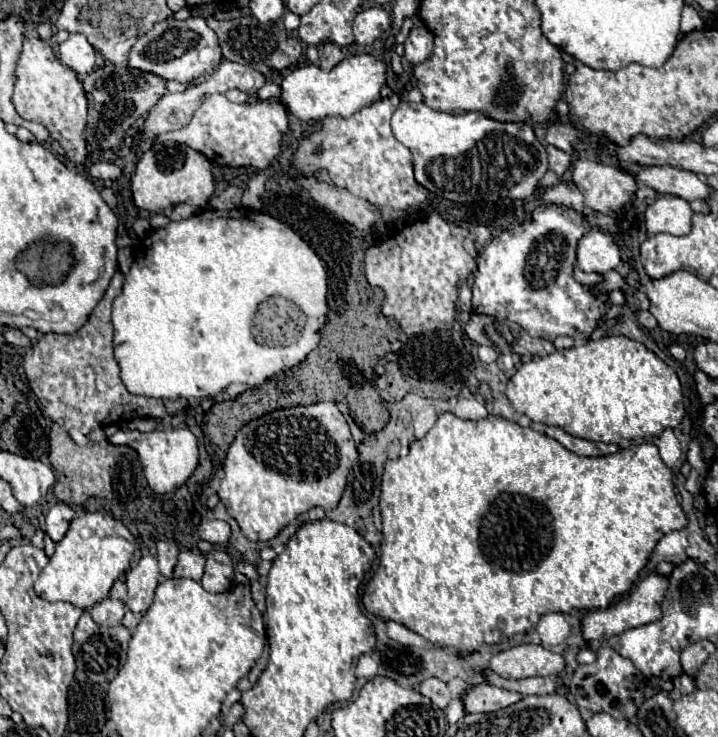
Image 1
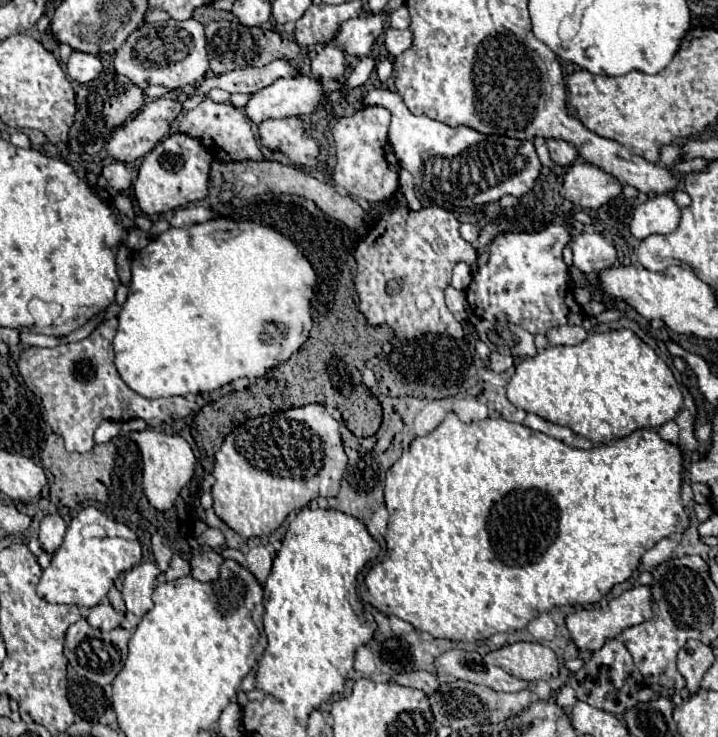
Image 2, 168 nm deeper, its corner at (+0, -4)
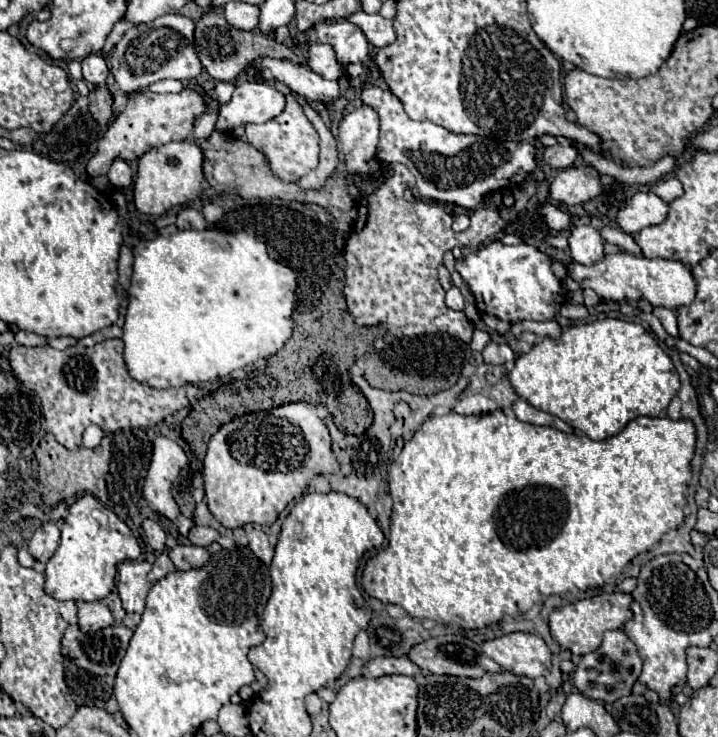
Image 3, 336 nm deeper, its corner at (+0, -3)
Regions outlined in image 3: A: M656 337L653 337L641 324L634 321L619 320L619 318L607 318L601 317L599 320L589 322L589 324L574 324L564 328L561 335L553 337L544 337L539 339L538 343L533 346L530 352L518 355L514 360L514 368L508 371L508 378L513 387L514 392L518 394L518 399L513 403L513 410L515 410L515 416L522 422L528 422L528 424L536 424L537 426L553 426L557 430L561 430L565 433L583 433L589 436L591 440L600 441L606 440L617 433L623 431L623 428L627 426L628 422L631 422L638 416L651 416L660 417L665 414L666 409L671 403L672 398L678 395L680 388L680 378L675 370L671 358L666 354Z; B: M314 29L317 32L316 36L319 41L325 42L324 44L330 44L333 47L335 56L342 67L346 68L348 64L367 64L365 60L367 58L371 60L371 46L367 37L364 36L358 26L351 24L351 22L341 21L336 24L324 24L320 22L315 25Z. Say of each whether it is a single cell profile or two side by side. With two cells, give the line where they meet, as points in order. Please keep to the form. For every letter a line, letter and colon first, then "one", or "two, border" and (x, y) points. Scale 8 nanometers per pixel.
A: two, border (518, 397), (524, 398), (539, 409), (556, 415), (575, 431)
B: one

